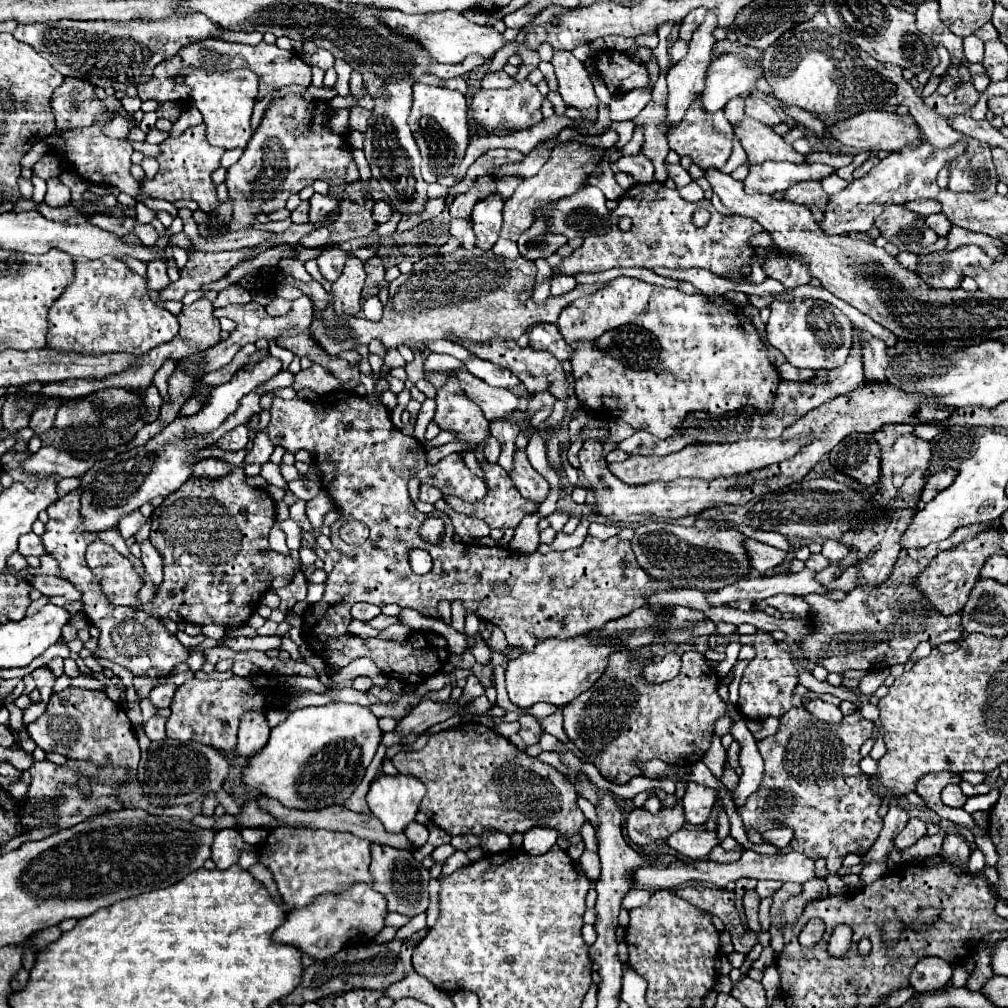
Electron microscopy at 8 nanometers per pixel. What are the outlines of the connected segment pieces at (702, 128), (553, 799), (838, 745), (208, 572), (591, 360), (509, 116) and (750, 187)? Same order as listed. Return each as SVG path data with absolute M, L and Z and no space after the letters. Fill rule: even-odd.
M696 99L690 105L690 109L686 111L682 123L668 133L668 143L670 143L670 149L676 151L680 157L682 155L692 157L700 169L704 169L704 171L712 169L712 167L720 169L720 167L724 167L724 163L728 161L728 157L732 153L732 125L728 123L728 119L724 117L722 111L706 113L700 105L700 99Z
M470 723L466 729L448 729L432 735L424 749L420 751L402 751L392 757L394 767L404 775L418 777L428 793L420 803L420 811L426 813L438 827L448 835L482 835L484 831L502 831L502 833L526 833L532 827L552 827L564 837L580 833L582 823L586 821L578 803L574 785L558 773L554 767L538 761L536 757L526 755L506 737L494 733L494 729L480 723Z
M796 707L784 713L780 717L778 731L772 737L758 741L758 751L762 753L762 759L764 759L764 779L758 791L754 791L748 797L746 805L738 809L738 813L744 819L744 827L758 829L760 833L776 827L794 829L794 837L790 845L782 848L781 854L798 851L814 861L822 857L826 859L826 865L832 875L840 869L848 853L862 855L862 851L868 851L878 839L882 829L882 819L878 817L880 795L878 791L874 791L868 775L862 773L860 769L860 759L862 759L860 747L870 739L872 729L874 729L874 723L864 719L860 711L846 715L838 725L818 721L802 707Z
M242 465L220 479L188 479L152 513L150 541L164 557L164 581L156 599L138 607L148 615L154 613L160 617L176 611L192 625L216 623L242 627L256 611L270 581L278 576L288 578L301 566L299 560L275 552L269 546L269 531L276 521L275 507L272 498L264 495L264 489L254 489L246 483ZM192 513L200 513L200 519ZM224 515L234 517L238 525L220 527L220 523L214 523ZM256 569L273 572L273 577L262 579L255 575Z
M618 277L608 283L606 289L596 291L588 297L576 299L566 305L558 317L558 329L564 341L574 349L572 353L572 375L574 375L574 395L580 405L586 408L598 419L622 419L636 431L648 431L658 439L676 437L678 425L682 425L682 417L692 411L706 411L706 413L726 413L742 407L758 409L758 413L768 413L770 405L774 403L776 389L780 383L780 375L776 367L768 359L768 351L742 313L740 307L728 303L724 297L718 295L686 295L680 289L664 289L654 287L638 279ZM624 323L642 325L660 341L660 361L654 369L630 369L618 363L618 359L610 355L600 355L594 341Z
M522 81L522 83L514 83L510 89L494 89L494 91L486 91L480 89L474 99L472 99L472 117L478 125L478 129L482 131L518 131L518 129L526 129L530 125L540 123L542 117L542 103L546 101L546 97L538 91L536 85L532 85L530 81Z
M766 161L762 165L750 165L750 173L744 179L744 189L746 193L778 193L786 191L794 183L800 181L820 181L828 175L832 175L834 169L822 163L804 163L804 165L794 165L794 163L776 163L776 161Z

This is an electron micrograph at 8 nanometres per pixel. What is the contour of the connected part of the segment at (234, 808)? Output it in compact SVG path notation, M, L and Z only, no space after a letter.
M220 789L220 791L216 793L216 799L218 799L218 803L226 809L226 813L230 813L230 815L238 815L238 813L240 813L238 803L234 801L234 797L230 797L230 793L228 793L228 791Z

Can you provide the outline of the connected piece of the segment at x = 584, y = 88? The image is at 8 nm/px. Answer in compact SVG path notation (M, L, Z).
M556 51L552 65L558 77L558 91L568 107L574 107L582 113L584 121L596 123L600 101L594 93L590 73L584 63L578 61L570 51Z

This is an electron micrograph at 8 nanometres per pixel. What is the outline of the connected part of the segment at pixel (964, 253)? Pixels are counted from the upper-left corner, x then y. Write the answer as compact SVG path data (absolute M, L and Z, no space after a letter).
M964 245L956 251L938 251L926 257L920 257L922 263L918 267L918 275L936 289L956 289L964 277L964 267L978 265L990 267L994 259L990 259L978 245Z

